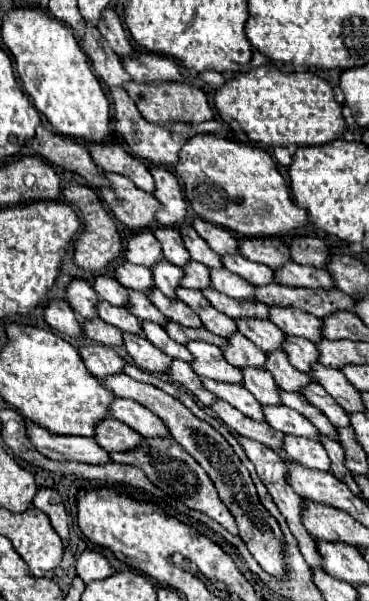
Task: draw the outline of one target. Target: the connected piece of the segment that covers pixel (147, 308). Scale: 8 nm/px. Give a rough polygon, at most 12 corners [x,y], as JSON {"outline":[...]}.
{"outline":[[128,290],[128,306],[138,320],[164,326],[166,318],[140,292]]}

